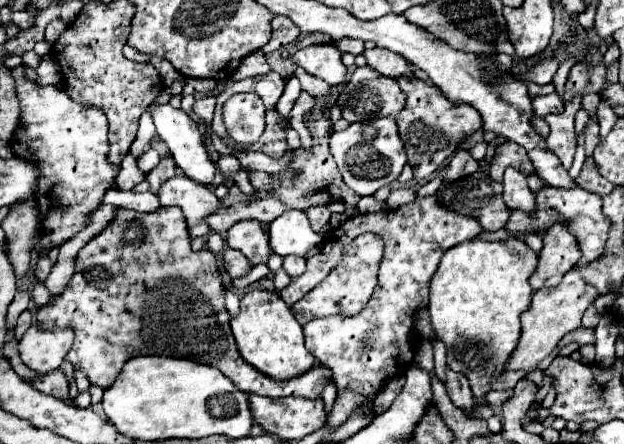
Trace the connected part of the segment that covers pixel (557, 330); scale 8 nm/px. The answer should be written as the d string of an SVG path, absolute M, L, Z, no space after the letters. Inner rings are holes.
M572 268L558 286L554 288L540 288L534 292L532 296L532 306L530 310L526 310L520 318L522 318L522 336L518 342L516 352L512 354L510 362L506 364L508 370L532 370L542 358L546 358L556 344L572 330L576 330L580 326L582 314L586 312L586 308L600 296L600 292L590 286L576 268Z

